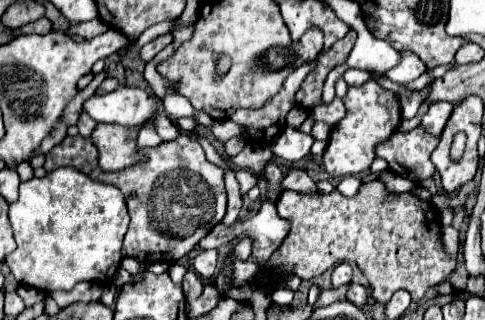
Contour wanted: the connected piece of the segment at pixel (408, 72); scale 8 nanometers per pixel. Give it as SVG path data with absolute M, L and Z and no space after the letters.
M403 50L399 64L395 68L391 68L389 72L385 72L385 76L397 84L405 84L405 82L419 78L423 72L425 72L425 64L419 60L419 56Z

